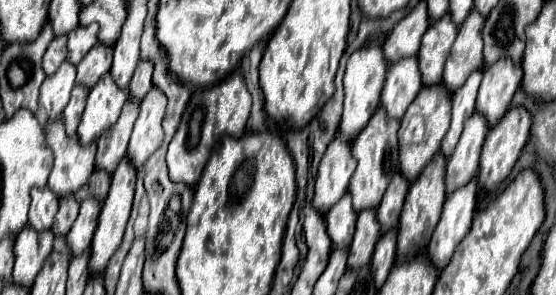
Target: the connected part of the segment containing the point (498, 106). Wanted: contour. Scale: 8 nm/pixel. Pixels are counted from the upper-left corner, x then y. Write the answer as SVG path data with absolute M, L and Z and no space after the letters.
M510 57L498 61L490 69L484 69L484 79L476 99L476 111L486 119L488 127L494 127L510 109L510 101L520 87L522 69L514 65Z

